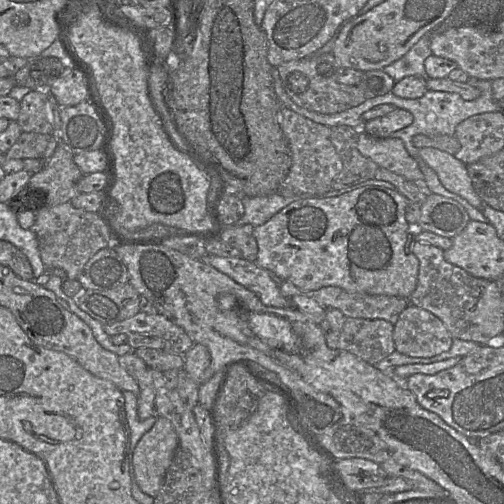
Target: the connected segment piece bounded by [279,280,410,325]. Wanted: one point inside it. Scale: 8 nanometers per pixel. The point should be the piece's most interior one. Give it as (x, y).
(352, 305)

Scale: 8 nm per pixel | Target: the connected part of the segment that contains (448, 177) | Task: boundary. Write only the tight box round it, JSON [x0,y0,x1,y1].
[419,147,483,212]

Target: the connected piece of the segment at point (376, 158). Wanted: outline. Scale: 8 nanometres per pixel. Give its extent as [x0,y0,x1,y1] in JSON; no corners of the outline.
[357,130,424,181]

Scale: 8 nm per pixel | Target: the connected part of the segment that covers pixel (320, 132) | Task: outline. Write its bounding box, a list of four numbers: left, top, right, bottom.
[277,106,343,195]

